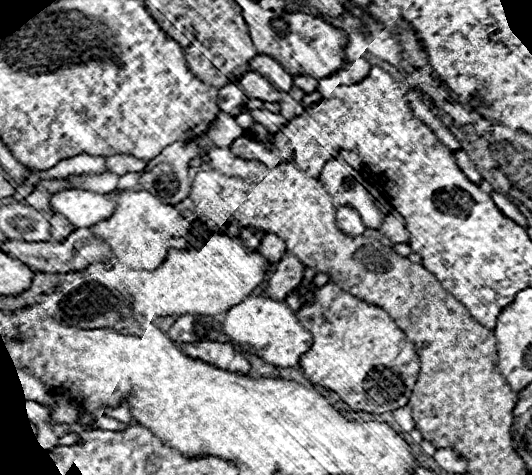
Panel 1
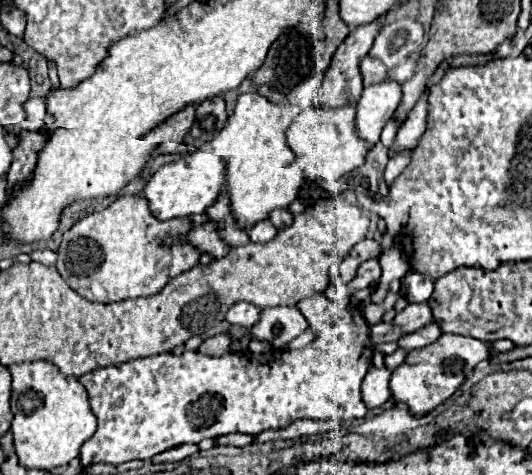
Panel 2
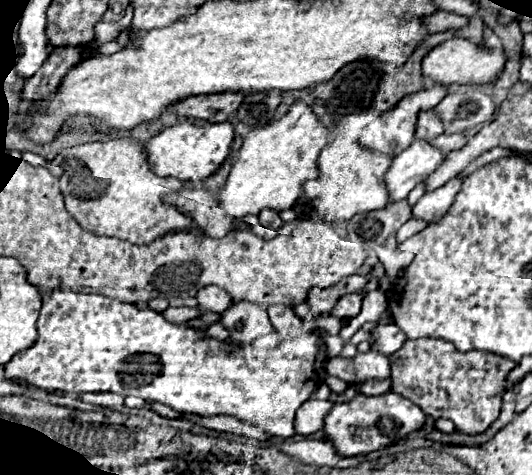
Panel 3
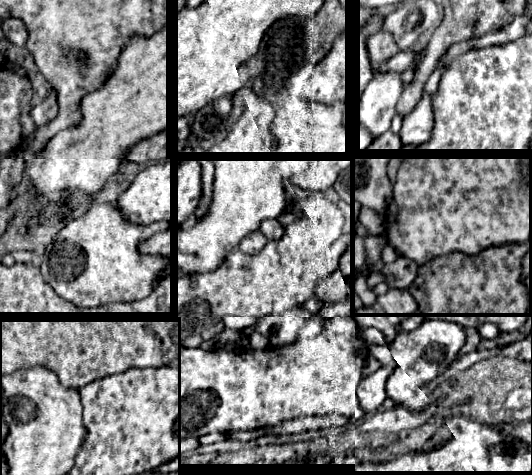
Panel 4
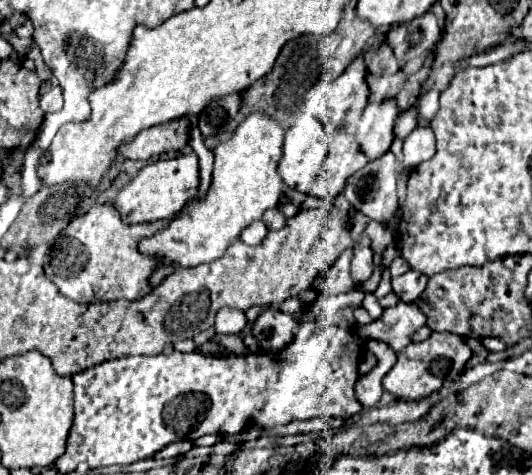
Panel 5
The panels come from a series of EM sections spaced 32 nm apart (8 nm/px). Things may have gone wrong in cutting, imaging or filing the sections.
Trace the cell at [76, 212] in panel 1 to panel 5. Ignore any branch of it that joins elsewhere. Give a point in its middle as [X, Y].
[375, 138]

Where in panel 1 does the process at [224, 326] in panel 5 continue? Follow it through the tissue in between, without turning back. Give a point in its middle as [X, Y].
[349, 220]

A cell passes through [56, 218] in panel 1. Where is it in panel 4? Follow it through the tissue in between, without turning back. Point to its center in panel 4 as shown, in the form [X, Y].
[381, 47]

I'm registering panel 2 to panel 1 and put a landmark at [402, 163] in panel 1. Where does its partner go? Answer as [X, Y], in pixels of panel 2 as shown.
[267, 385]

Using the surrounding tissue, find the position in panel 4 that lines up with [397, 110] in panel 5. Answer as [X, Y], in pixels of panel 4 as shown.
[397, 91]

